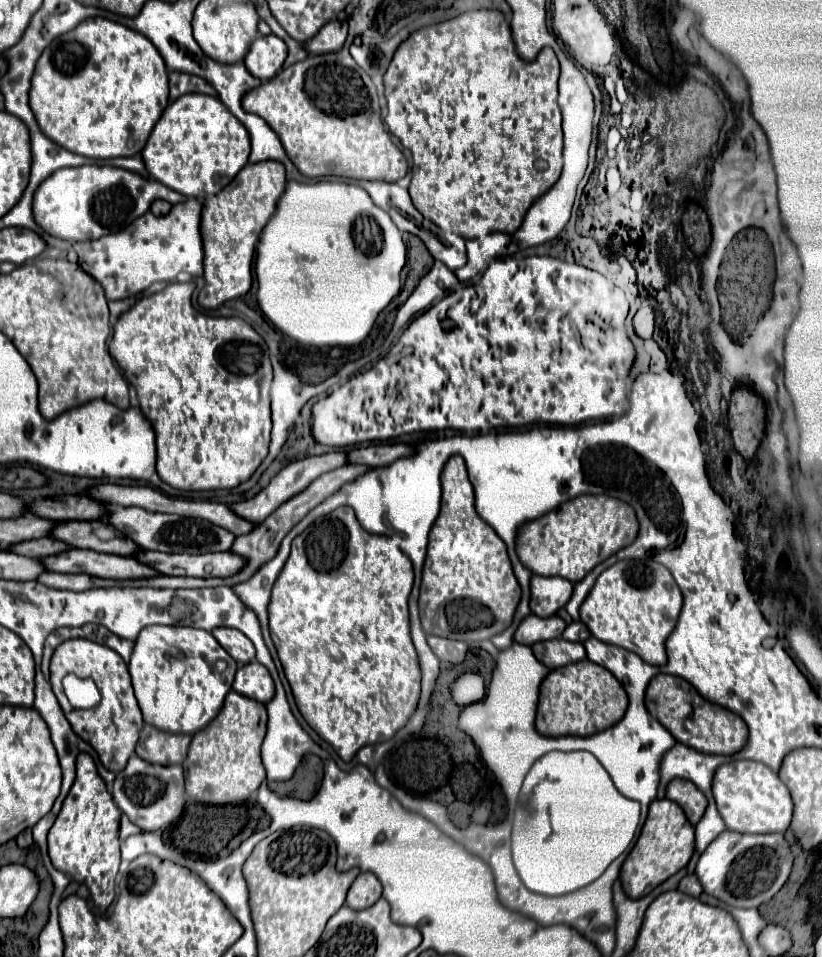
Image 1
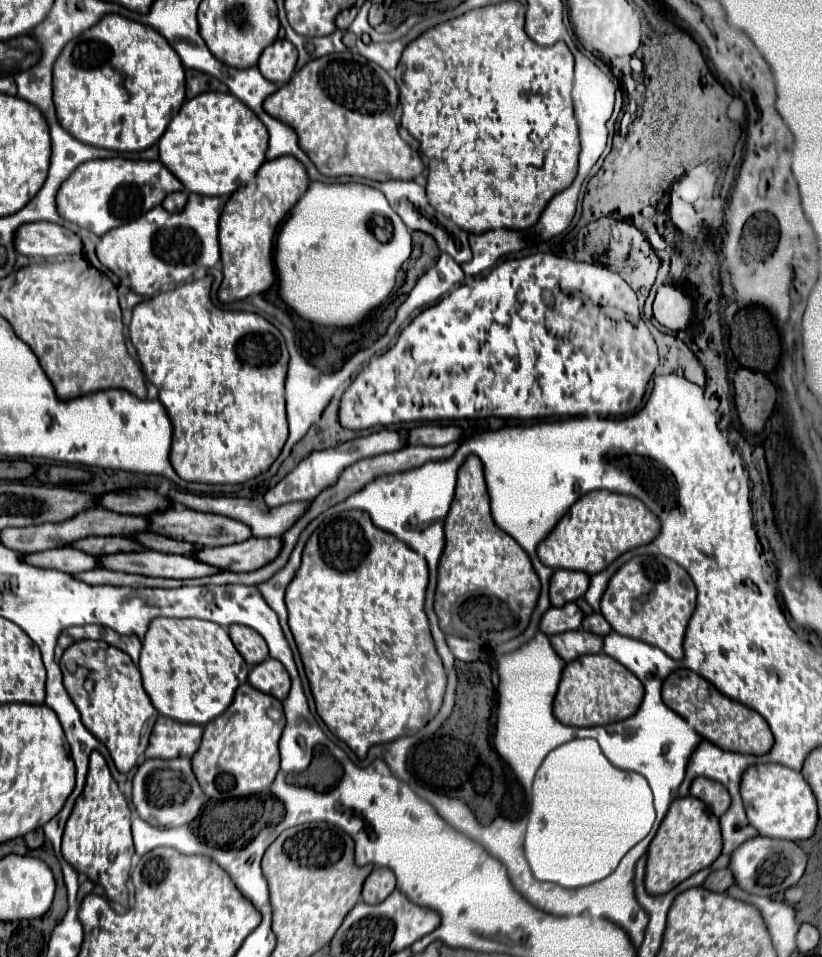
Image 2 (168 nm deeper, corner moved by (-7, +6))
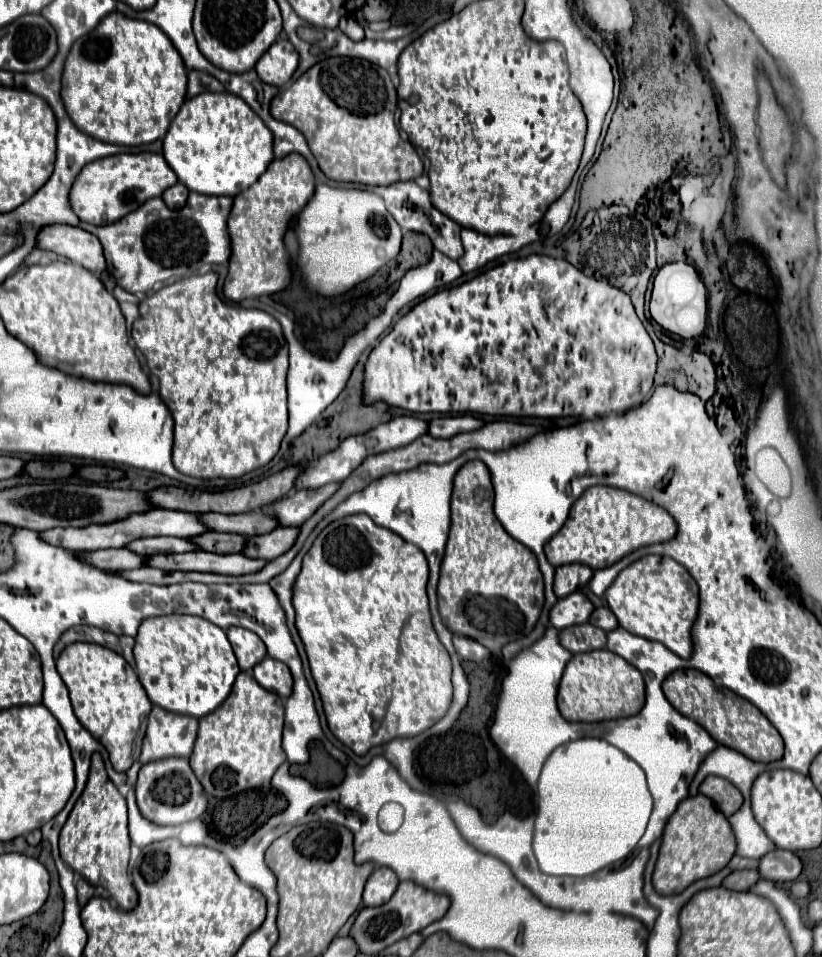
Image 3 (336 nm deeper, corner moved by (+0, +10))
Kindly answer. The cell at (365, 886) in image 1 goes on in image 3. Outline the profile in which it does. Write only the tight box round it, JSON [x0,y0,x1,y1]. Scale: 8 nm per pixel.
[363,868,399,906]

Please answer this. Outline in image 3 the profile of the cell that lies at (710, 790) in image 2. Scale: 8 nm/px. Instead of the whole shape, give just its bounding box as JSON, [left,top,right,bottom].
[699,776,743,816]

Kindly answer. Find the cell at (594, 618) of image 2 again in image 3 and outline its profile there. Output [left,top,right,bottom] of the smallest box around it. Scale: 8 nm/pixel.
[589,608,619,632]

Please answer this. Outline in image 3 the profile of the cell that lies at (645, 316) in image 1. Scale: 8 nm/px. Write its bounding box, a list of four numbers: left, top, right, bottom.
[651,262,707,338]

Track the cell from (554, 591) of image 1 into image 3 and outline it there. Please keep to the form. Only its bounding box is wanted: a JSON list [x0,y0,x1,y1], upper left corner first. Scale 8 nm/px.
[555,564,593,598]

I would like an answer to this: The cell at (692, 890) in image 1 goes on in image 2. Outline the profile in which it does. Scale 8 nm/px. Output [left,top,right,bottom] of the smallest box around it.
[702,870,734,892]

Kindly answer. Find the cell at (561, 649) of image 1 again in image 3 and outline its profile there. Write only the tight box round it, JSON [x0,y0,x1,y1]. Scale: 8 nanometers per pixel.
[561,622,607,652]

